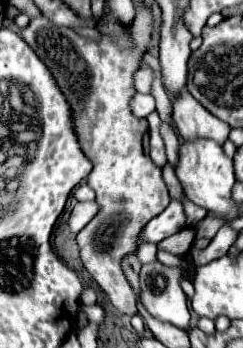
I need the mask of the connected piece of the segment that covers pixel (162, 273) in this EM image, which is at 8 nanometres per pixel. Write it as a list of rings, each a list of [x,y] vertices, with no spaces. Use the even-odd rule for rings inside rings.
[[[160,261],[144,265],[140,269],[140,301],[154,319],[188,331],[190,311],[188,297],[180,287],[182,277],[182,269],[166,267]]]

